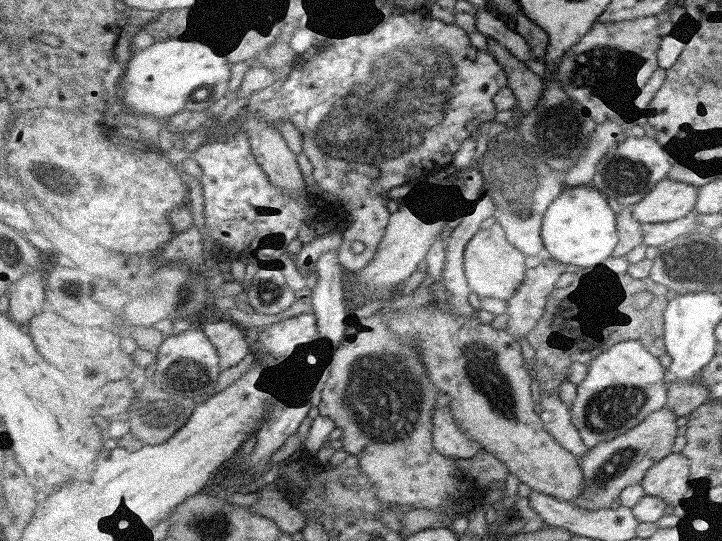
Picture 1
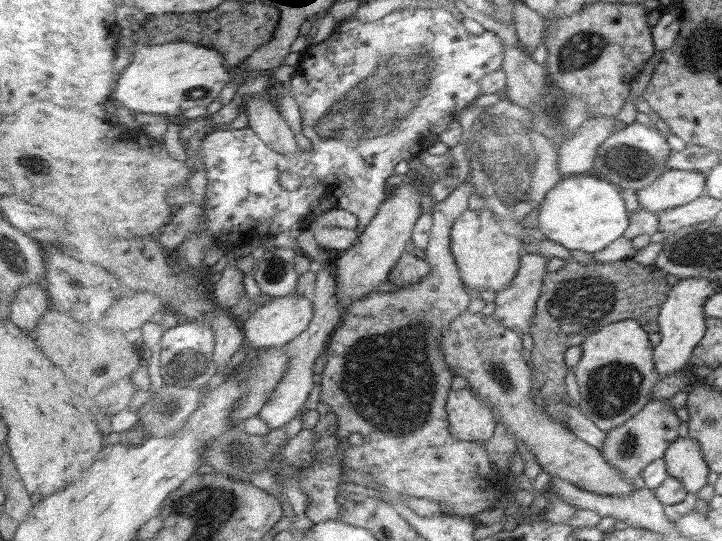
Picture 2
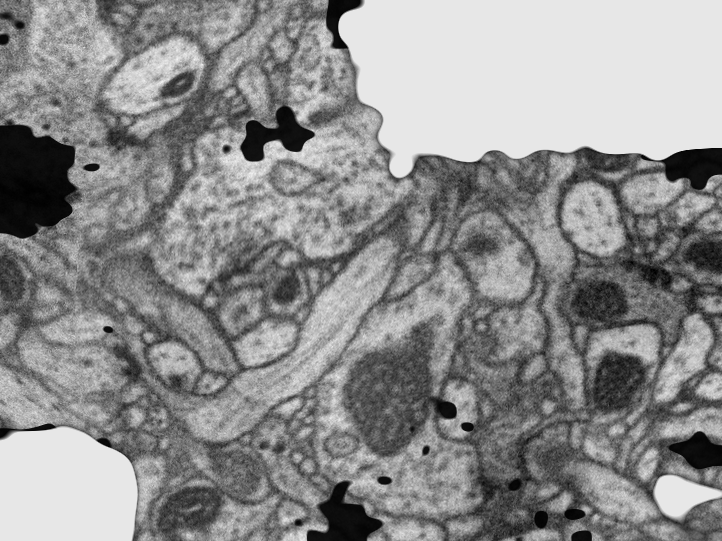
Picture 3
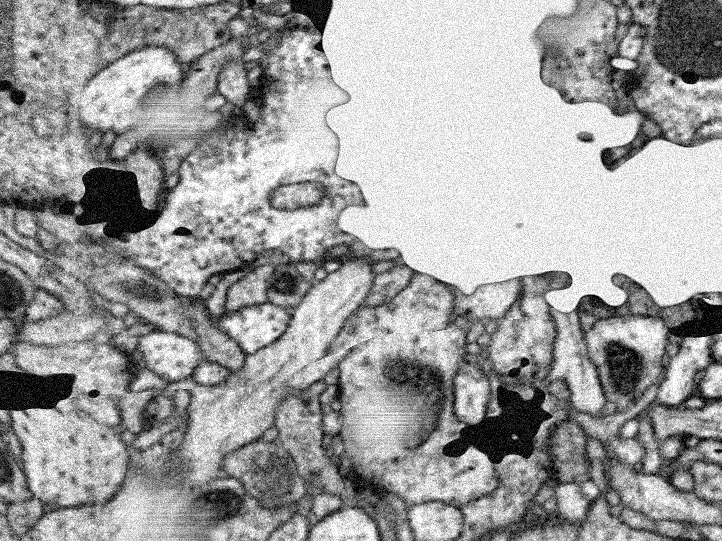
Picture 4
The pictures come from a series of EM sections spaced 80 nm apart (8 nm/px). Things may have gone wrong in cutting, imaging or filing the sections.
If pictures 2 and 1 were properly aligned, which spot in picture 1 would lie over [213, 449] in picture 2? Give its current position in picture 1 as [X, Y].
[213, 465]

